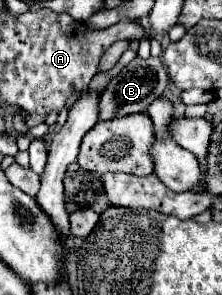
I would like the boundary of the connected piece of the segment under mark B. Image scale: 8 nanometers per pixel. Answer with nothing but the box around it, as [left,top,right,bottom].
[99,56,167,120]

